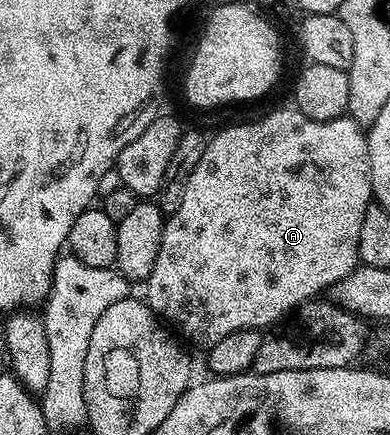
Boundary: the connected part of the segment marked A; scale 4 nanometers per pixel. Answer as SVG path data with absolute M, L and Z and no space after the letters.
M296 109L289 110L270 111L255 123L238 123L235 127L224 128L219 135L211 134L204 149L204 157L200 157L196 169L192 169L184 185L184 197L180 197L176 213L169 215L163 222L160 253L156 253L156 265L152 265L152 273L146 278L144 299L154 314L165 320L183 340L191 339L192 342L199 343L202 349L209 349L216 341L228 337L228 333L236 333L240 329L256 331L273 328L301 303L321 296L332 284L348 277L354 272L354 268L359 266L360 225L364 222L364 209L368 209L374 193L370 180L367 132L355 119L349 117L332 121L312 121Z

